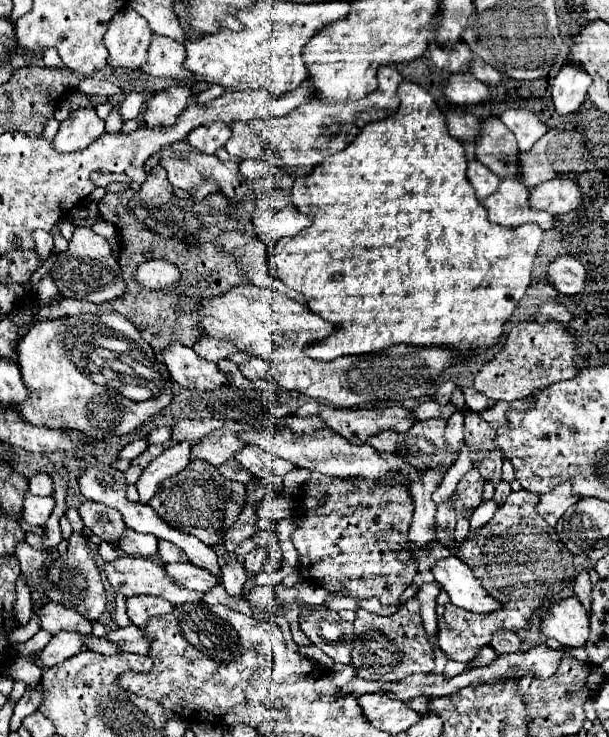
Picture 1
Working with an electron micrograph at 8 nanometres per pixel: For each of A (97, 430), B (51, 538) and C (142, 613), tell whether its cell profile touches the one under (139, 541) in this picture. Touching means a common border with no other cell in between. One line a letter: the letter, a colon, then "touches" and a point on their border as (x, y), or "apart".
A: apart
B: apart
C: apart

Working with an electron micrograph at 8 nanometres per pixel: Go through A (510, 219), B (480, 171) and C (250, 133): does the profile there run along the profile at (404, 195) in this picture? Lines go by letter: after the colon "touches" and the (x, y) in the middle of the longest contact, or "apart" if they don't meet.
A: touches (510, 225)
B: touches (471, 183)
C: touches (364, 125)

